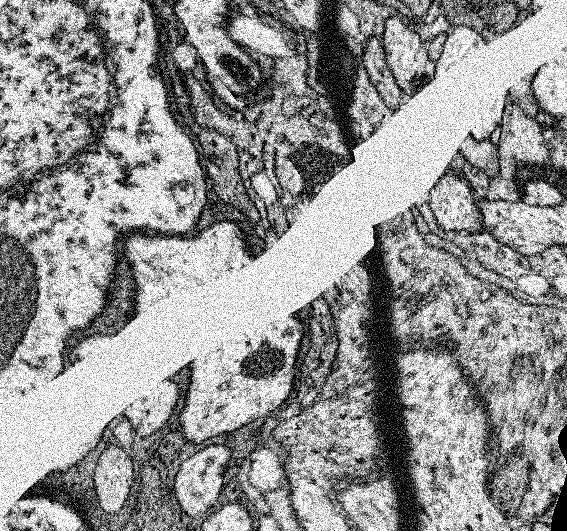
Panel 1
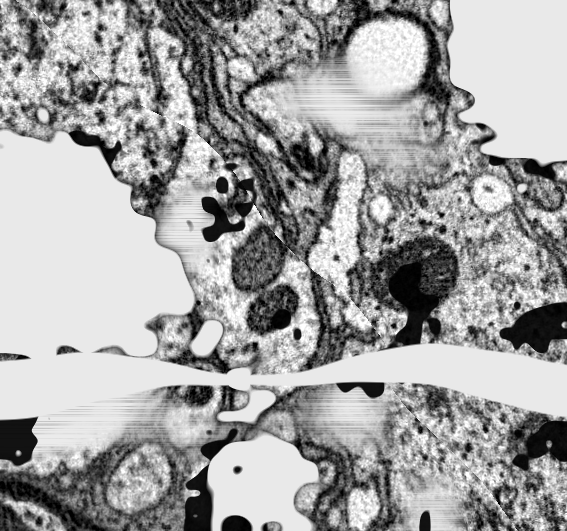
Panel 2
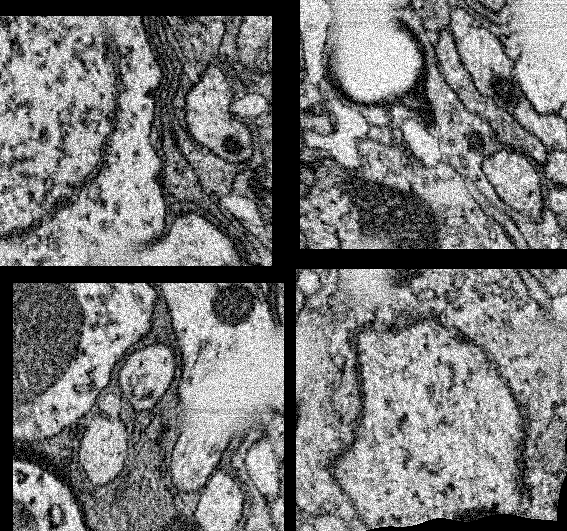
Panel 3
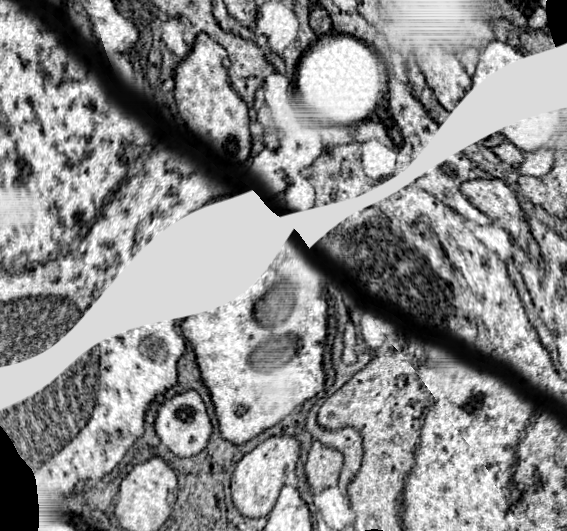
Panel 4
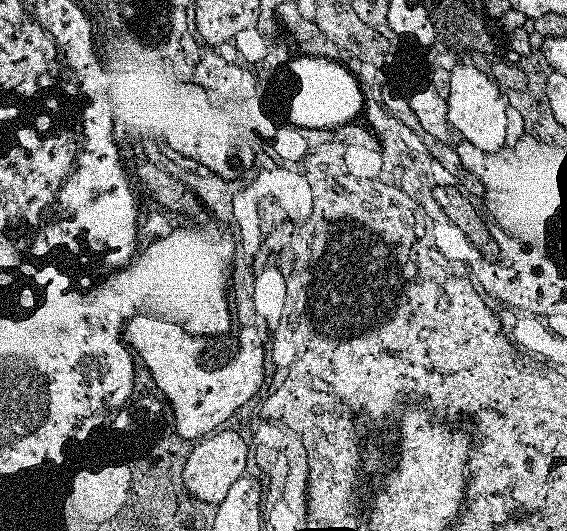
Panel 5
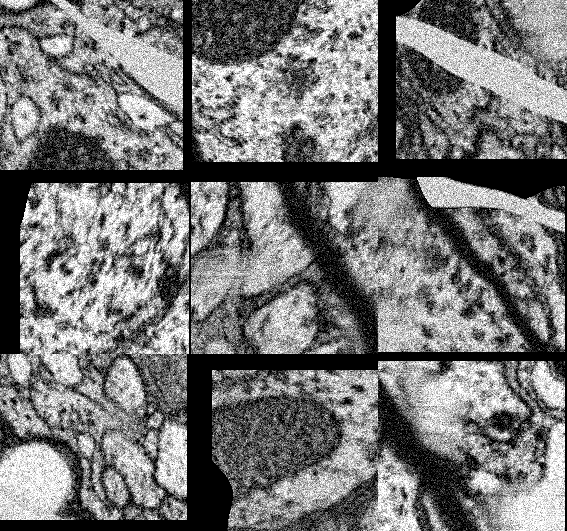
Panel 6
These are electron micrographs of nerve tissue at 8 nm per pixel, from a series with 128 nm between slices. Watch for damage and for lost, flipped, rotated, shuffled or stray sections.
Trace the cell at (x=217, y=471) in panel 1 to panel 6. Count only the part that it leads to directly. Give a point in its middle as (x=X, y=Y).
(x=283, y=329)

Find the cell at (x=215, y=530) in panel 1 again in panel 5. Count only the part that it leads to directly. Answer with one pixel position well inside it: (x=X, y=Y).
(x=239, y=521)

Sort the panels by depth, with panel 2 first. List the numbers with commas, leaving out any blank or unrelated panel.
2, 6, 5, 4, 3, 1

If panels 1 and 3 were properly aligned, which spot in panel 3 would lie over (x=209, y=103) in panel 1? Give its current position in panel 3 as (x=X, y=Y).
(x=178, y=135)

